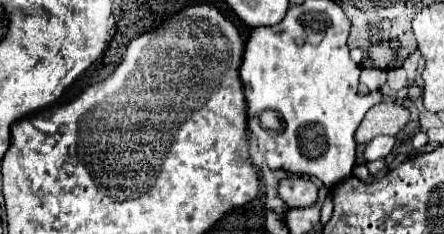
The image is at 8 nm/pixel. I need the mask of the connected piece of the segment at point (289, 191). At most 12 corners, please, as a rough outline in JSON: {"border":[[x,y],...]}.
{"border":[[286,177],[278,189],[288,207],[310,207],[318,187],[308,177]]}

